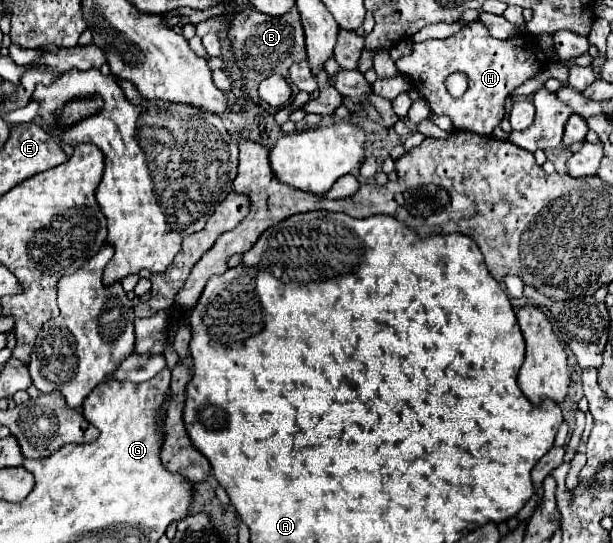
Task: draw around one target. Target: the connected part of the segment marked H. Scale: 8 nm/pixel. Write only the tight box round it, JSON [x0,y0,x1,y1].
[395,21,549,135]

